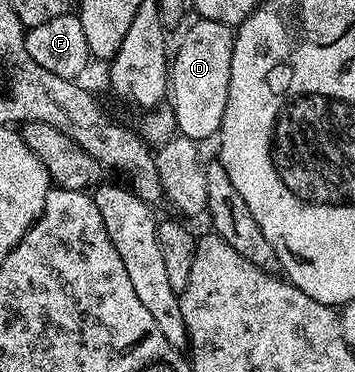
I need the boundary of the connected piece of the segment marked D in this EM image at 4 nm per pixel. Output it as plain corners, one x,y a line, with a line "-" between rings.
198,18
188,26
168,66
168,105
174,111
177,133
202,144
205,138
213,139
217,135
222,123
223,110
227,104
228,80
232,76
235,31
220,24
220,20
207,18

